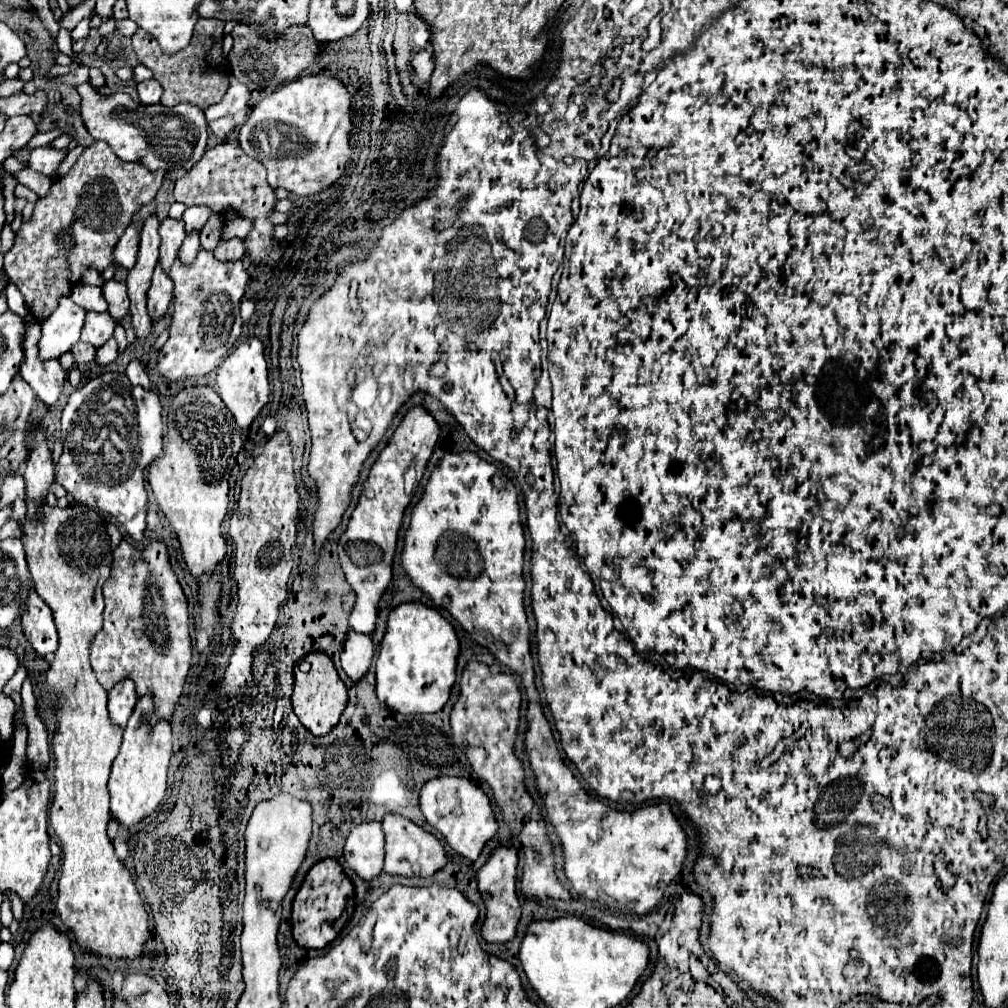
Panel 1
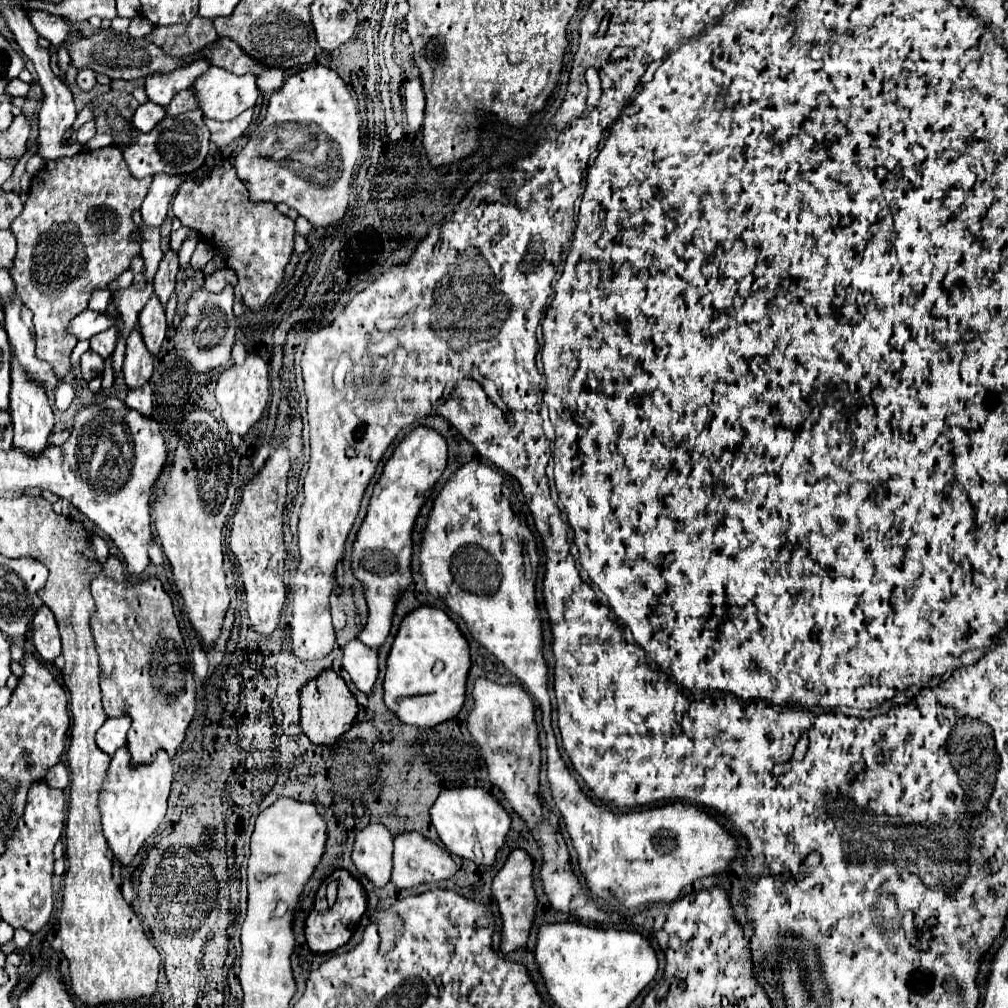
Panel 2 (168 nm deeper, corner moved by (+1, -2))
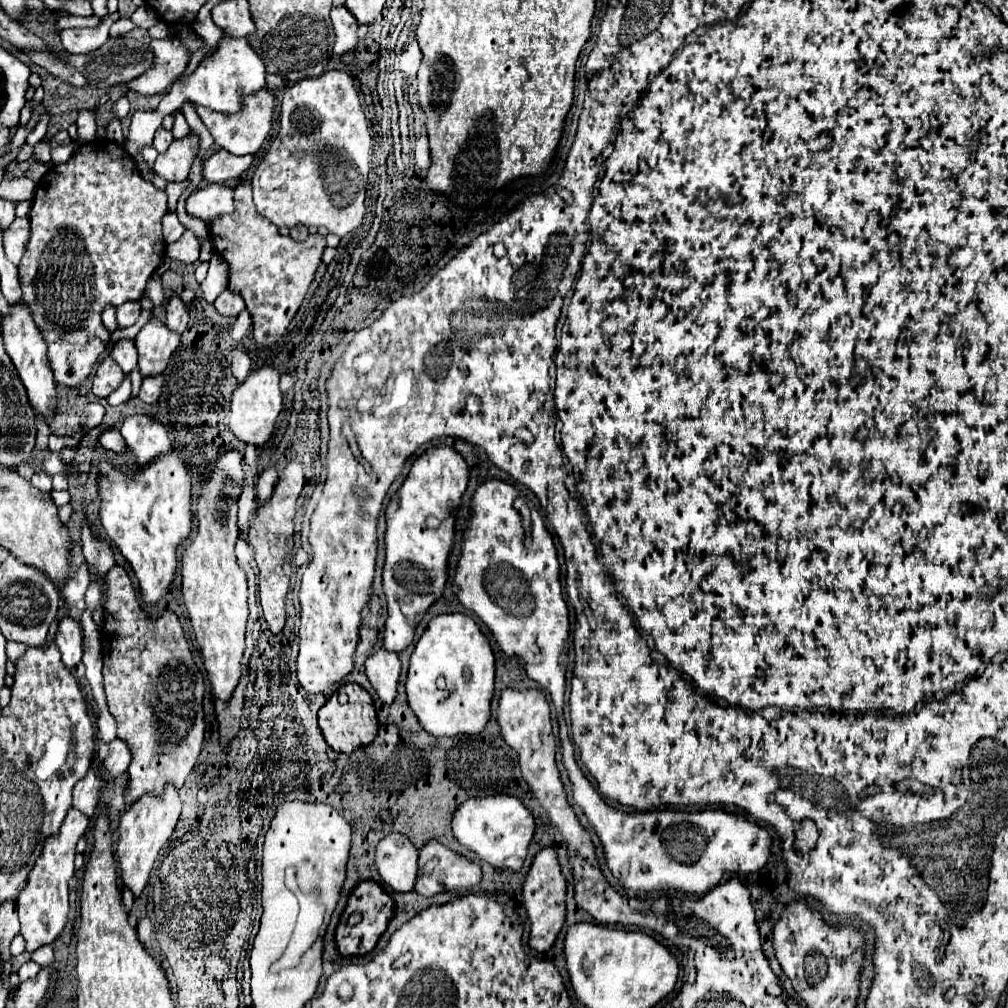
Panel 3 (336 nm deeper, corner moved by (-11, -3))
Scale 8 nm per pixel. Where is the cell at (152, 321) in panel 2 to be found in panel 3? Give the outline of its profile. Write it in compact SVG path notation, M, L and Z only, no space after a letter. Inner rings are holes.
M154 316L134 338L138 350L138 370L142 376L158 376L166 370L172 352L180 344L180 336L170 332Z

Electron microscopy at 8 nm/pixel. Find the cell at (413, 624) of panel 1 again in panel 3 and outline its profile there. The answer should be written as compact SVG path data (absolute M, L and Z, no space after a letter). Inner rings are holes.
M466 614L436 616L418 640L406 682L408 704L432 736L480 734L490 720L496 662L490 642Z

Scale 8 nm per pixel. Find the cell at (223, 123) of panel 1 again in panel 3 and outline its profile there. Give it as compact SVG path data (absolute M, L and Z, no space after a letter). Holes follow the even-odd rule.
M268 86L260 88L258 92L254 92L254 96L246 96L246 100L242 100L242 108L236 114L226 114L226 112L214 112L210 108L202 108L202 106L194 106L196 114L200 116L200 120L204 122L204 126L210 130L210 134L214 136L214 142L232 152L234 156L244 156L244 154L256 154L260 150L260 146L264 144L270 126L272 126L272 110L274 110L274 96L268 90Z

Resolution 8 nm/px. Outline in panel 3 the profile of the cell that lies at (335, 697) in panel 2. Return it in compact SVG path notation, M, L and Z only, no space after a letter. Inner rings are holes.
M346 684L340 686L338 692L320 708L318 712L318 722L322 728L322 734L326 738L326 742L330 744L330 748L334 752L342 752L342 754L352 754L354 750L358 750L360 746L368 746L372 744L372 740L378 734L378 716L376 716L376 708L374 708L374 700L372 696L358 684ZM338 694L346 696L346 702L338 700Z

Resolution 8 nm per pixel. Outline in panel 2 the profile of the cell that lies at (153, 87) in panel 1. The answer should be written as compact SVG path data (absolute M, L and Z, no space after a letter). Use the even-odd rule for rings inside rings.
M148 99L146 103L138 105L132 121L134 121L134 125L136 125L140 131L150 131L164 115L166 115L164 107L156 105L156 103L152 103L152 101Z

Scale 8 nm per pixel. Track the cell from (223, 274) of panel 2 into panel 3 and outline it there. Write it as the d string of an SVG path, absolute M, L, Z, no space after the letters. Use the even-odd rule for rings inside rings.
M224 290L216 302L214 302L214 308L218 314L222 316L228 316L228 318L236 318L242 310L244 310L244 300L240 296L236 296L234 292L230 290Z

